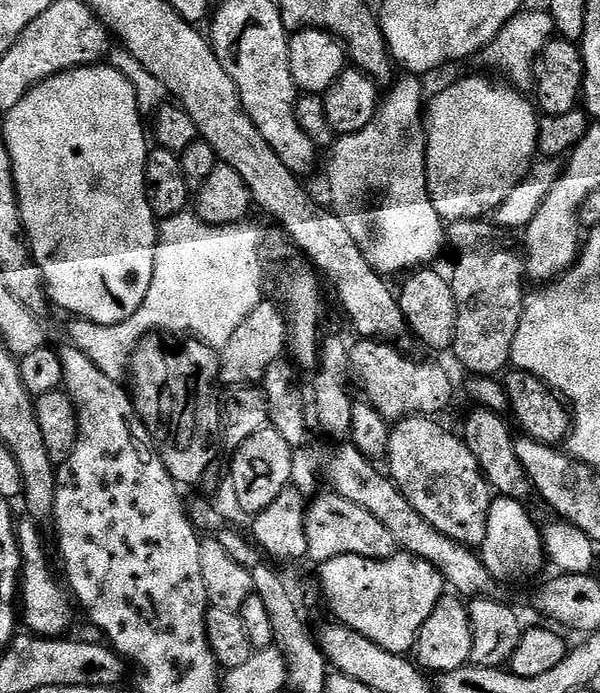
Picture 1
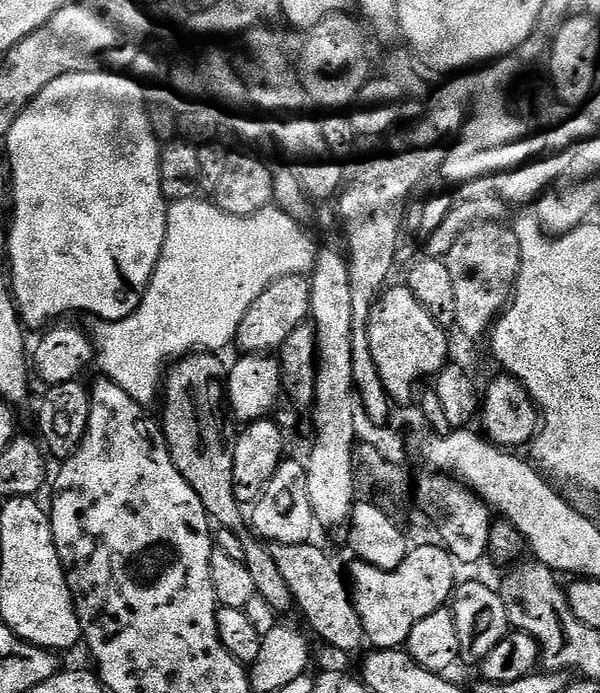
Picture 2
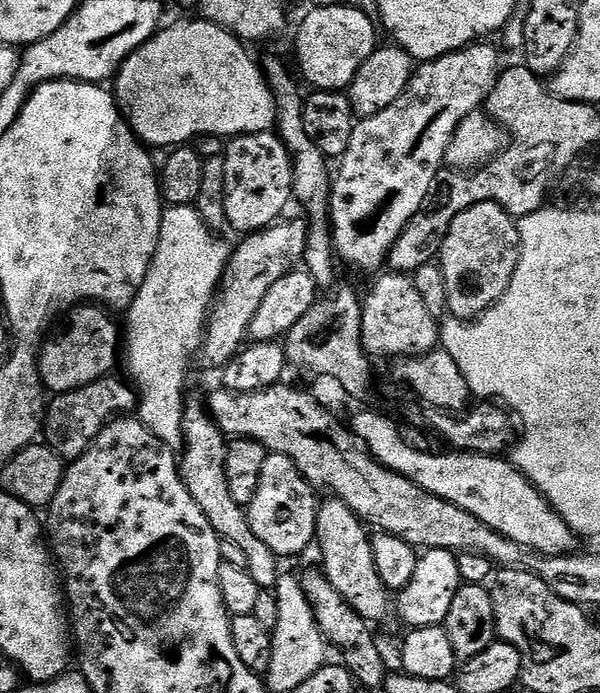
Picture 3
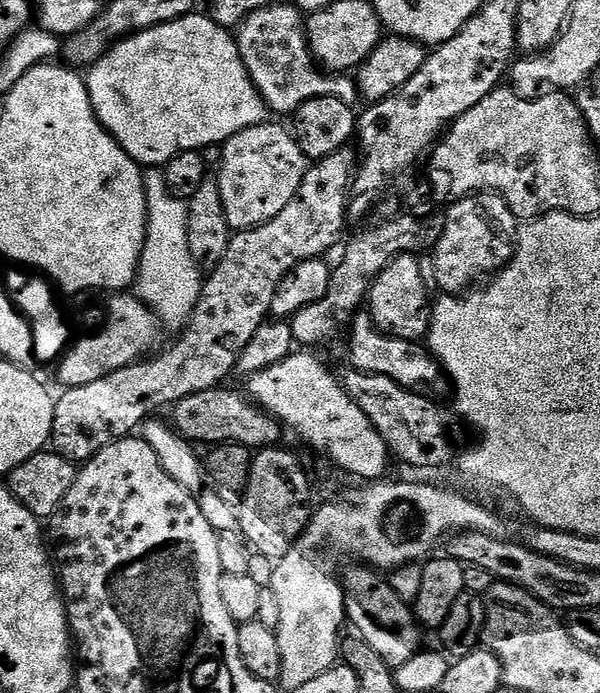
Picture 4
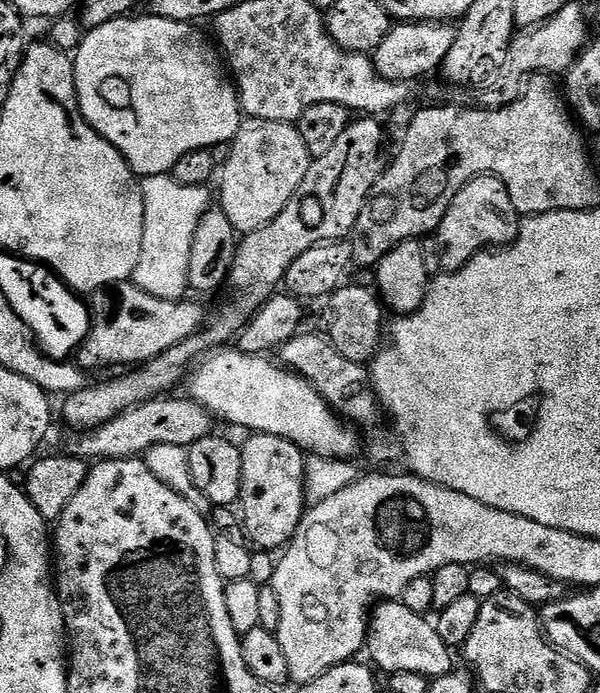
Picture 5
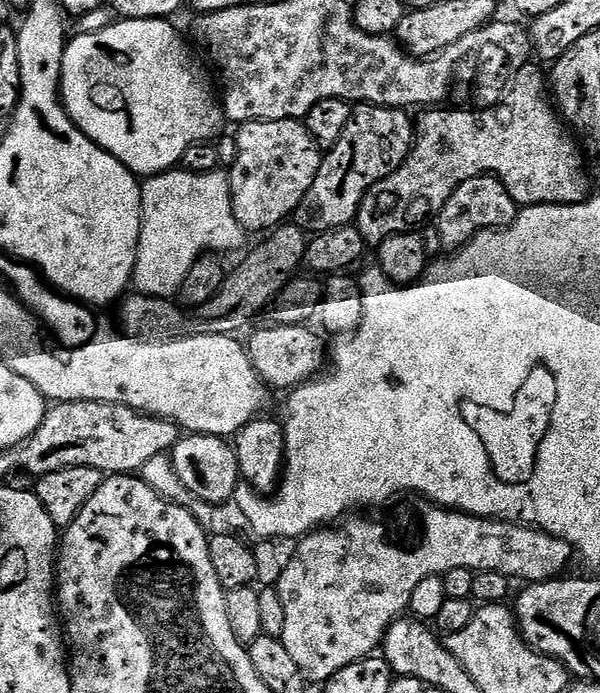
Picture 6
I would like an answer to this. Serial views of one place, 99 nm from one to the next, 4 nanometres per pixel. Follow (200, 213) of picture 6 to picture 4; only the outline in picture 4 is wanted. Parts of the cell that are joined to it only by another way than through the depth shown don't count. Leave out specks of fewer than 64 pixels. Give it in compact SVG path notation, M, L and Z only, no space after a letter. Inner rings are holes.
M149 171L145 175L144 186L148 193L148 233L134 288L140 299L155 312L157 321L163 327L165 324L168 328L180 330L187 324L199 296L197 287L188 288L188 280L194 270L188 244L190 208L185 201L171 196L159 171Z

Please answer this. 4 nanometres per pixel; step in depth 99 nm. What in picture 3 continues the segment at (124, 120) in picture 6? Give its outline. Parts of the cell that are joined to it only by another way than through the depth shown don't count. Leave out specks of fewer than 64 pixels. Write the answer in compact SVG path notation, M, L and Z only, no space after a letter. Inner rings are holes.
M203 18L180 20L169 28L161 27L155 36L124 59L124 65L114 77L114 95L136 139L153 149L171 150L196 142L192 140L199 136L231 138L273 131L276 101L272 98L272 89L261 67L252 61L251 54L244 48L247 48L245 41L235 33Z

